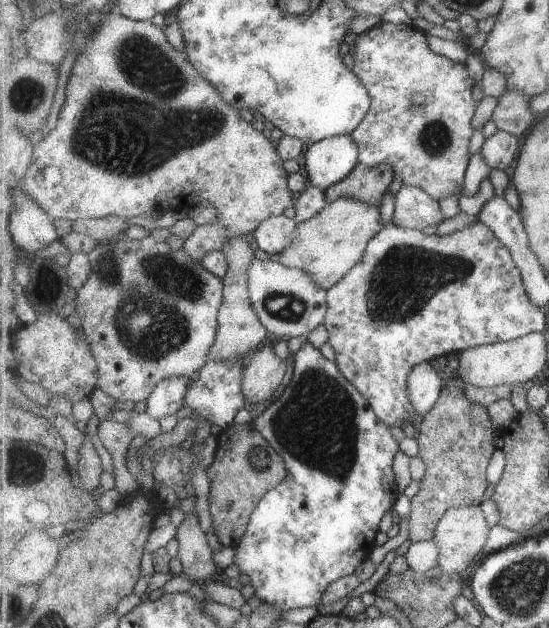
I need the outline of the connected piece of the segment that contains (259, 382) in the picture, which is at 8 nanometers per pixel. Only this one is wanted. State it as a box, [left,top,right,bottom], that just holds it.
[242,345,287,404]

